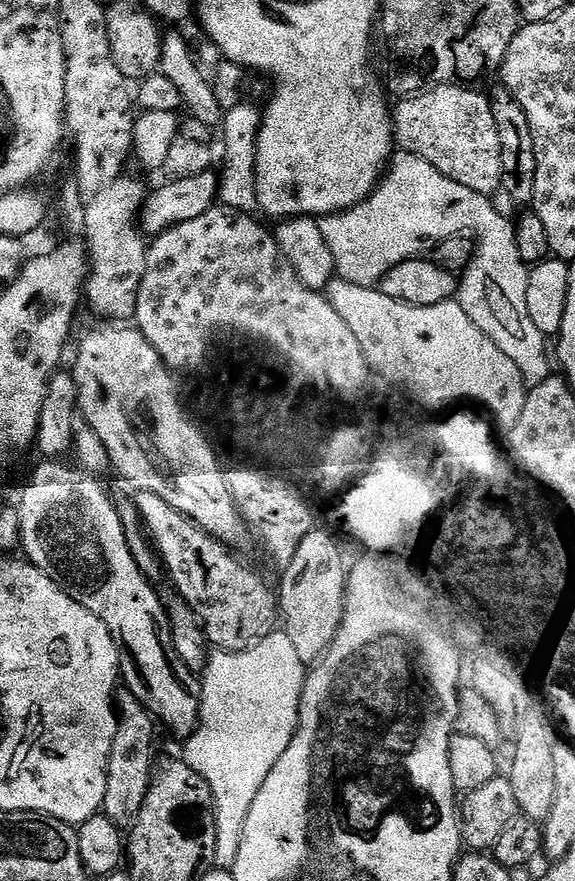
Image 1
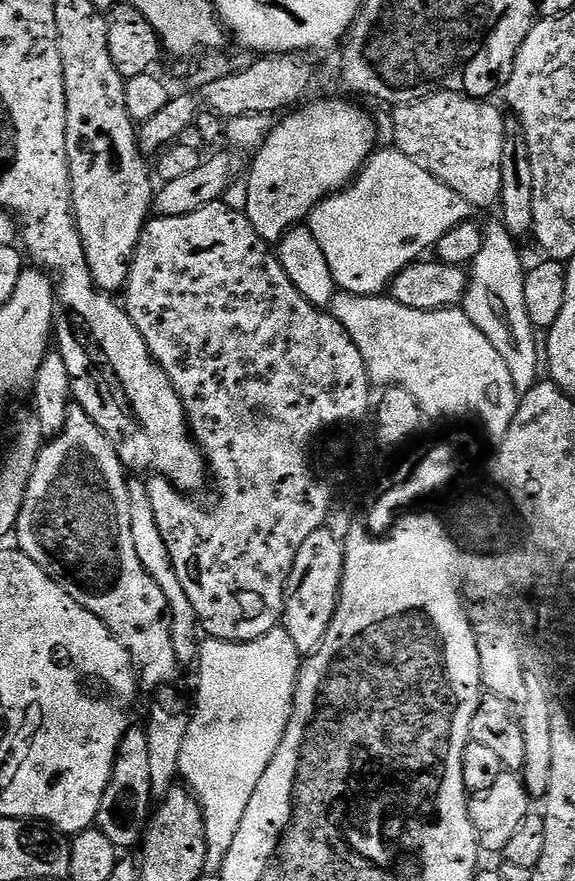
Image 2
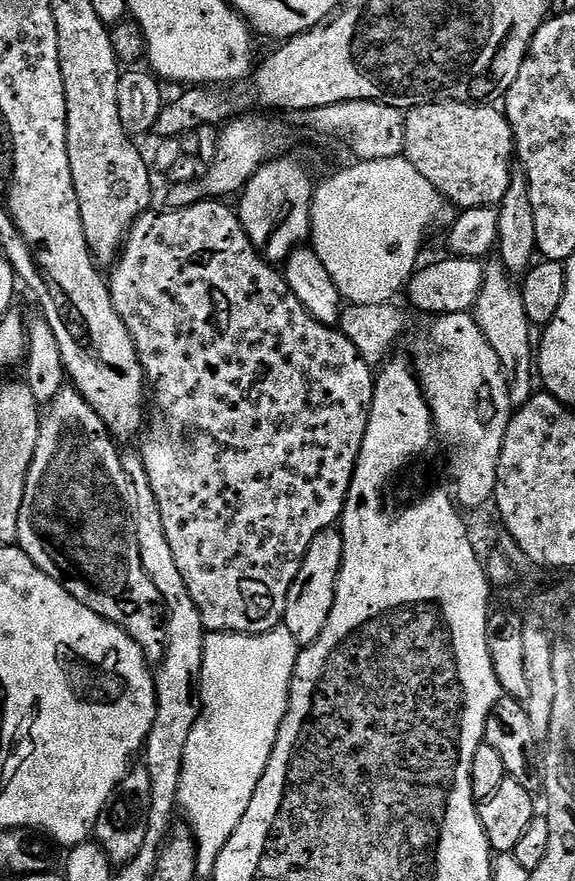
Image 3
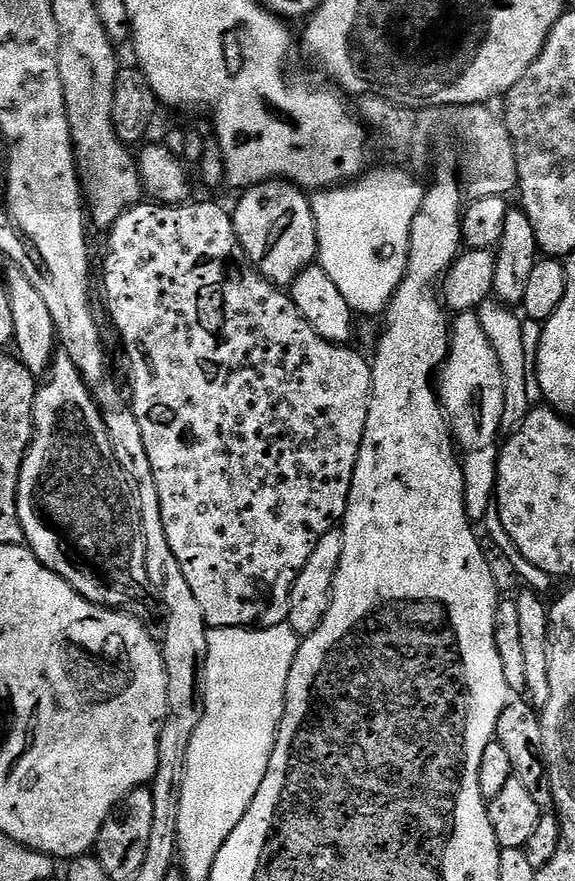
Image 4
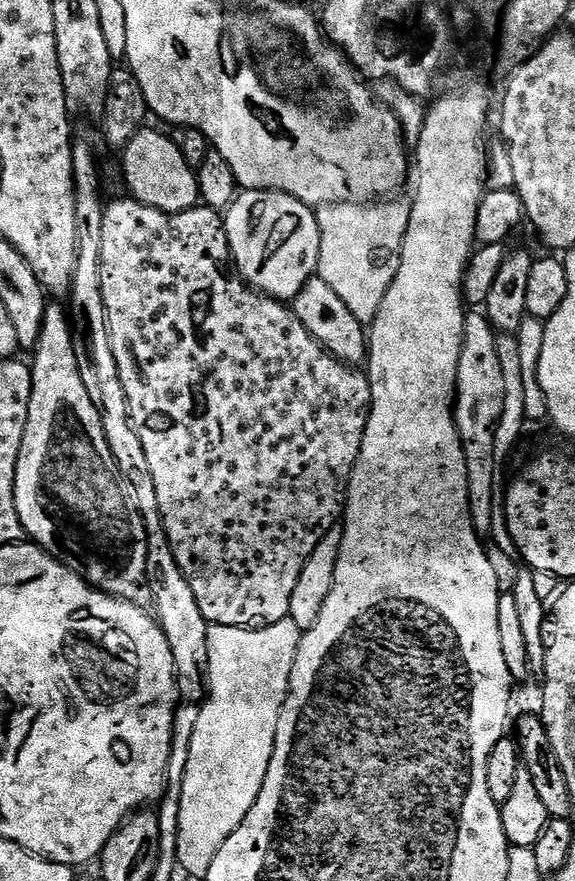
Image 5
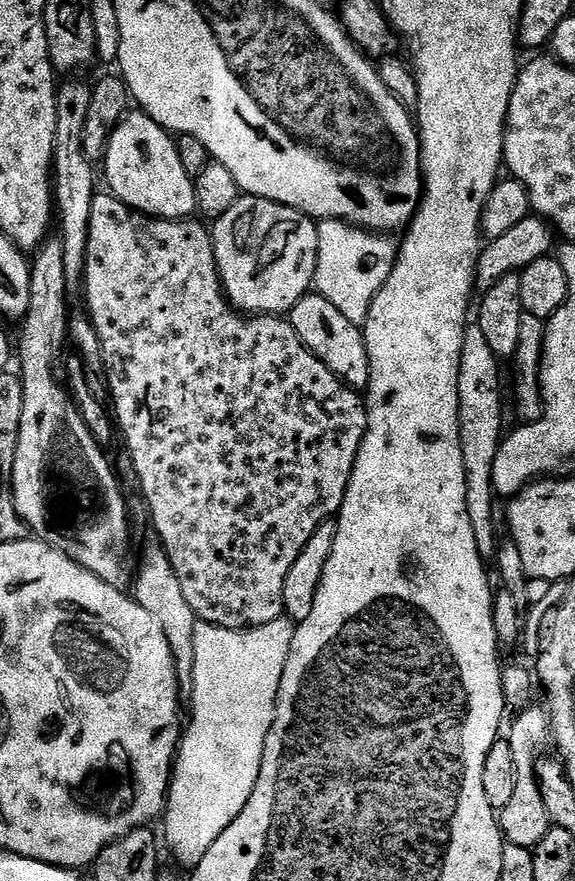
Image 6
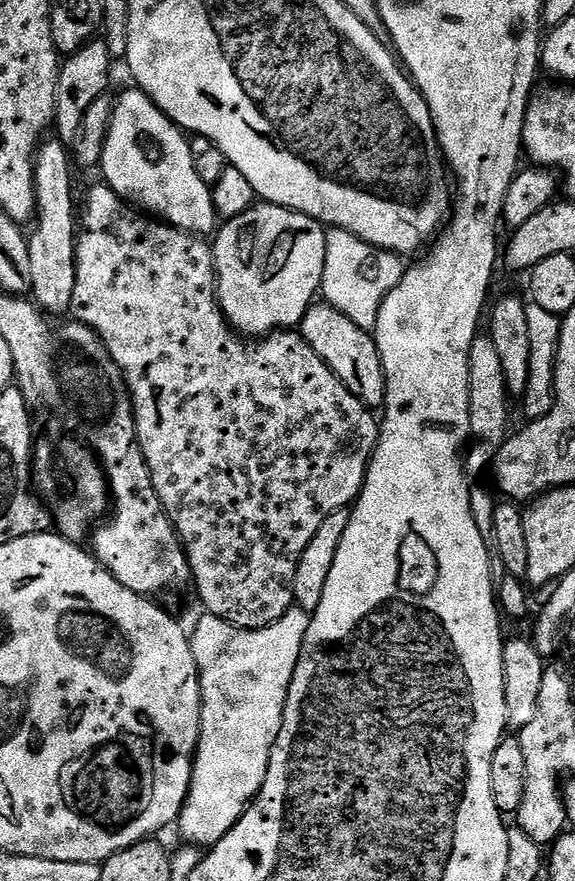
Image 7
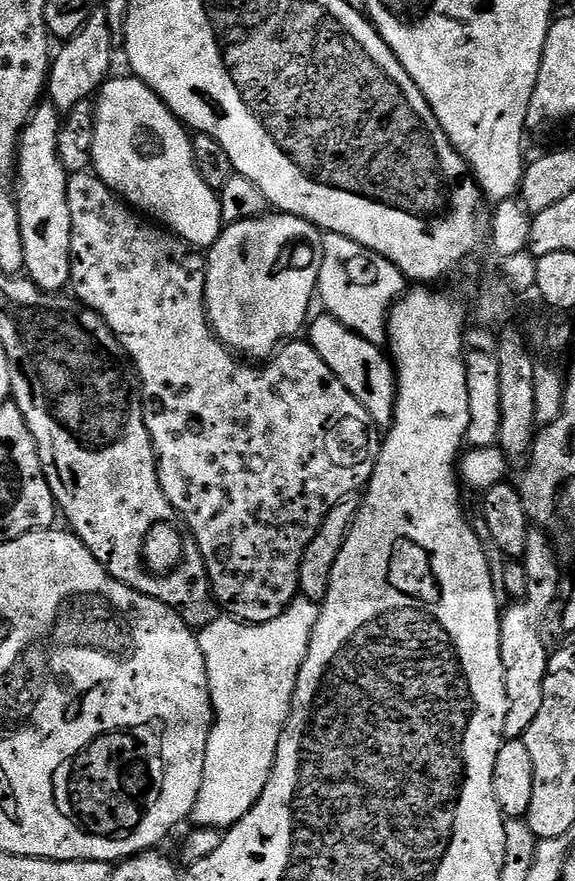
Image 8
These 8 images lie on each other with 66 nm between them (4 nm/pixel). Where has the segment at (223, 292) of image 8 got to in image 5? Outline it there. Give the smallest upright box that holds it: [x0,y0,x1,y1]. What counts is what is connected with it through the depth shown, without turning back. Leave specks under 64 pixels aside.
[223,188,320,302]

